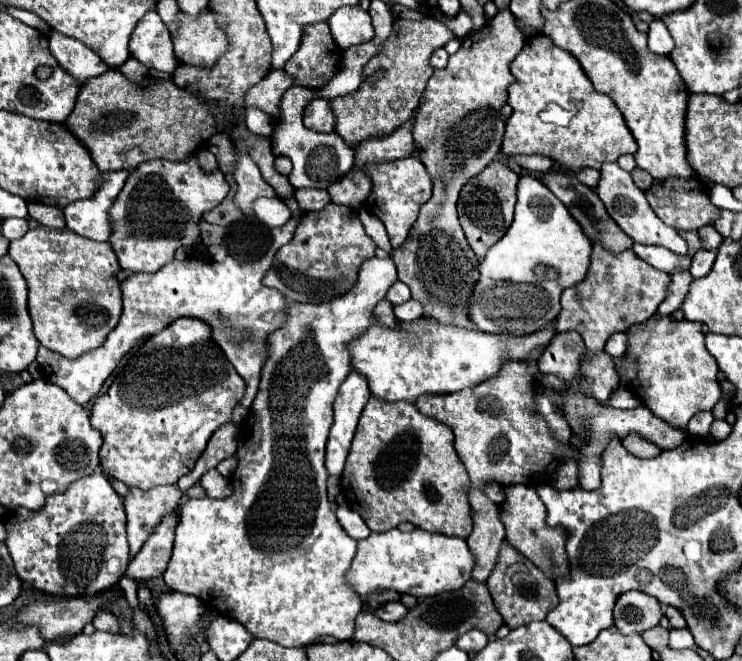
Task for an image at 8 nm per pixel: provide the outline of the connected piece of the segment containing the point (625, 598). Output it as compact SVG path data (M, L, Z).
M641 591L623 593L615 605L615 627L619 633L643 633L659 625L663 611L655 597Z

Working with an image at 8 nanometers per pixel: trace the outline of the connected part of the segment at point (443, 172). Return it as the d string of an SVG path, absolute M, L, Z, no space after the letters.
M501 9L485 27L479 31L463 37L461 47L455 55L449 57L449 65L445 69L435 69L431 79L427 81L427 87L423 91L423 101L413 113L413 141L417 145L415 157L427 167L427 173L433 181L433 195L427 203L421 205L419 217L413 223L407 241L393 249L391 257L397 265L399 281L407 283L411 287L413 299L417 299L423 305L425 317L435 317L441 323L457 325L465 329L475 329L473 323L467 319L467 299L473 291L473 285L477 281L477 257L471 251L471 247L465 241L463 229L457 219L457 199L461 187L479 175L491 161L497 159L501 153L501 141L505 133L505 121L499 115L499 109L507 103L507 87L511 83L511 61L519 55L523 49L525 39L521 31L513 23L513 15L509 9Z

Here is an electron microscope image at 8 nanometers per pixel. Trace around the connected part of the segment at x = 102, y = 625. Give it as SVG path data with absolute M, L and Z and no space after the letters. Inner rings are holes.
M97 611L95 619L93 619L93 625L95 629L99 631L111 631L111 633L117 633L119 631L119 623L117 623L117 617L111 613L111 611Z

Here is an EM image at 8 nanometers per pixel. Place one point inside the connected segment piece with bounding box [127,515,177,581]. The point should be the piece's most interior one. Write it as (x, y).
(151, 561)

